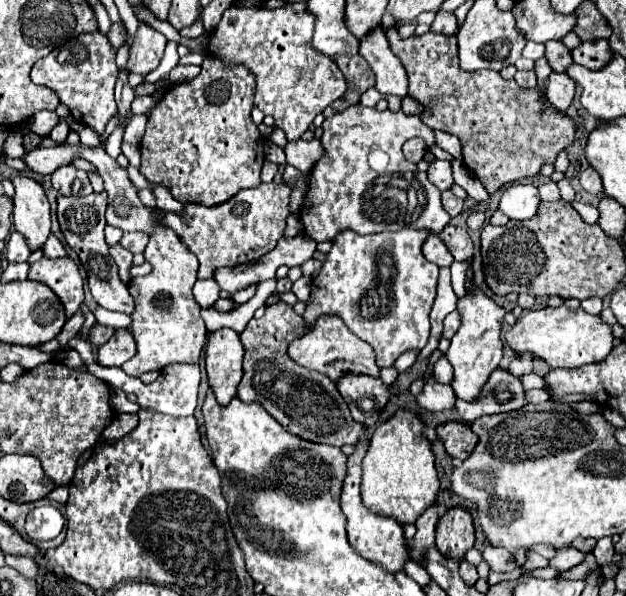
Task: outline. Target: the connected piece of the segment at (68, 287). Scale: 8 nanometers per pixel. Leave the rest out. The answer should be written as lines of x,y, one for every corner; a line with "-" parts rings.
69,257
61,259
39,259
29,269
29,279
41,281
53,289
59,301
65,307
67,319
79,309
83,303
83,279
79,275
77,265

